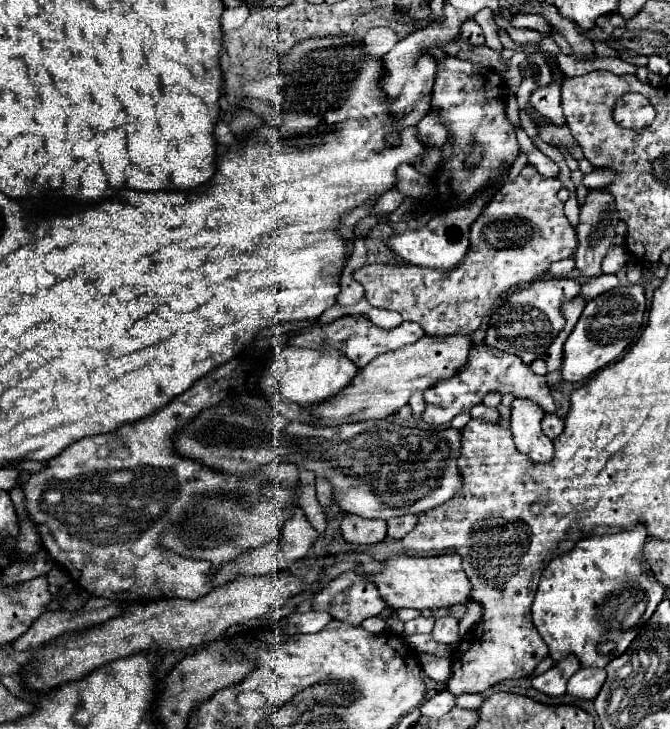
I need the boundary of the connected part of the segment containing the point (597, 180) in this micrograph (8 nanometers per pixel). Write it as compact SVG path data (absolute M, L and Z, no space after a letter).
M603 167L603 169L595 169L593 173L585 175L585 177L583 177L583 185L585 185L587 189L595 189L595 187L603 189L603 187L611 185L611 181L615 181L615 177L617 177L617 171L615 171L615 169Z

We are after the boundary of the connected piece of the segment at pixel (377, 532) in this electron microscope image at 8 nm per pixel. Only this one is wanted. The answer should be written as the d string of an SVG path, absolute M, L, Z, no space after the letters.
M349 513L341 519L341 533L349 543L379 543L387 537L387 523L383 519L365 519Z

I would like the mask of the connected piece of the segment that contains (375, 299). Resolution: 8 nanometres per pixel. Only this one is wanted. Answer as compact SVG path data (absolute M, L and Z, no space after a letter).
M527 163L519 177L511 183L505 183L493 199L487 203L483 213L471 225L471 243L469 251L459 265L451 271L435 271L413 265L363 265L353 273L353 279L365 287L365 299L377 309L389 309L403 315L405 321L415 321L423 327L427 335L471 335L479 329L485 313L501 299L505 293L525 287L541 279L549 265L561 259L569 259L575 253L575 229L563 213L563 201L557 197L561 189L559 179L543 177L535 165Z

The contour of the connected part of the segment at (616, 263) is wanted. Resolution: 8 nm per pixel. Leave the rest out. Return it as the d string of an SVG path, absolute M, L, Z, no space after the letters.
M617 247L603 259L603 273L617 273L625 265L627 265L627 251L623 247Z

